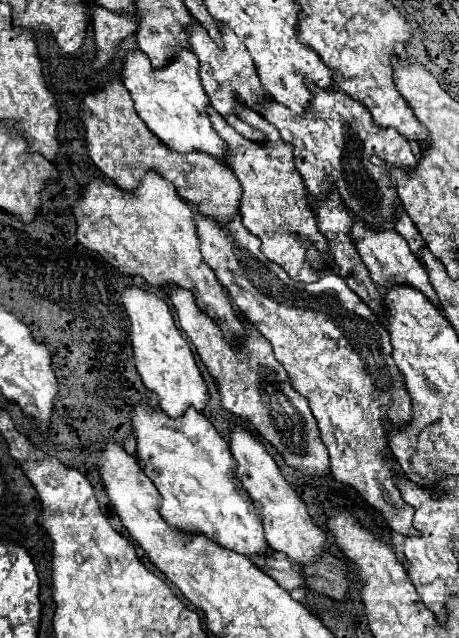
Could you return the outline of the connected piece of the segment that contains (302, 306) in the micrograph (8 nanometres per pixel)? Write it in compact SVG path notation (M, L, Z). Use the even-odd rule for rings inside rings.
M194 213L194 225L204 261L214 269L218 281L228 289L242 317L252 321L272 343L276 359L282 363L284 369L288 369L292 387L308 397L310 409L318 421L322 443L330 451L330 473L338 481L352 485L362 495L362 499L366 499L368 505L382 511L384 521L392 531L398 531L402 535L416 533L416 529L412 527L414 509L402 499L400 489L392 481L392 469L384 455L388 439L382 417L388 415L396 425L404 425L410 421L410 399L402 375L390 355L392 345L384 325L378 321L372 309L352 289L348 289L348 285L330 265L324 265L324 269L318 271L320 279L312 285L296 283L294 279L290 279L280 265L268 261L262 255L260 239L244 229L242 217L236 217L236 221L228 225L228 229L220 229L216 221L208 221L208 217L204 217L202 213Z

